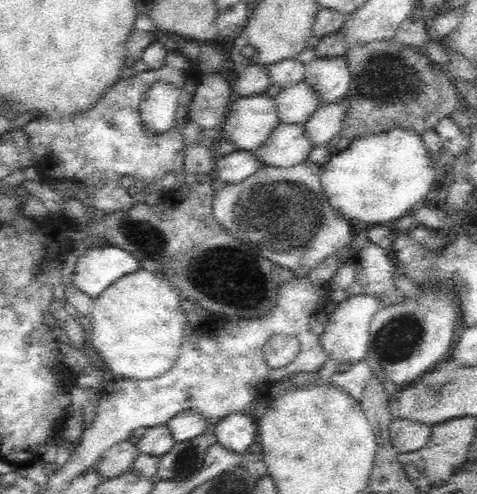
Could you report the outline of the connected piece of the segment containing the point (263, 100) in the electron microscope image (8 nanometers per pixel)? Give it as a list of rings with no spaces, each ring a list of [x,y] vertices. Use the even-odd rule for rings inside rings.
[[[251,94],[245,97],[233,98],[226,120],[220,128],[228,142],[234,142],[238,151],[253,153],[272,134],[272,130],[280,124],[280,117],[276,111],[274,97],[262,94]]]

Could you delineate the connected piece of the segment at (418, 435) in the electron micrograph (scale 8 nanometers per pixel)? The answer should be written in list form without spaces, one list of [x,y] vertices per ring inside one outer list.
[[[393,418],[388,426],[390,442],[399,453],[414,452],[428,442],[432,427],[422,422]]]

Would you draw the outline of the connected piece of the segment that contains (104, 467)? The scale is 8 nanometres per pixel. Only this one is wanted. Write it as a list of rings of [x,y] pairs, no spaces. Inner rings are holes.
[[[128,439],[117,442],[116,445],[105,450],[104,454],[98,458],[98,462],[94,466],[94,472],[100,474],[102,478],[120,476],[120,474],[132,468],[132,462],[138,455],[136,445]]]

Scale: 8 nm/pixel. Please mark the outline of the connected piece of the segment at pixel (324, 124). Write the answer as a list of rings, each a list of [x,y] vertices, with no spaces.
[[[344,103],[321,106],[303,125],[304,133],[312,146],[326,146],[338,135],[346,114]]]

